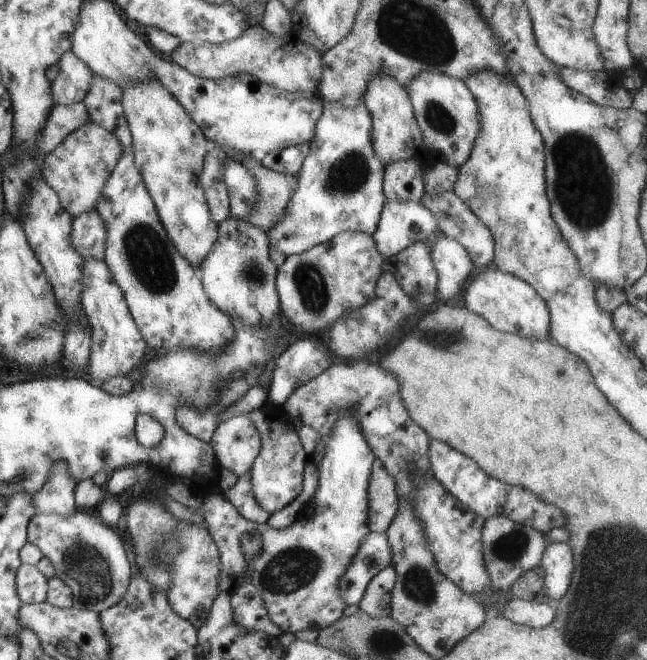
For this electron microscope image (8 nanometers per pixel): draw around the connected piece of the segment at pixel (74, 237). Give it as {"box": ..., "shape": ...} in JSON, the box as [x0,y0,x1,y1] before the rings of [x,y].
{"box":[71,209,107,261],"shape":[[[95,209],[73,217],[71,241],[84,259],[104,261],[107,226]]]}

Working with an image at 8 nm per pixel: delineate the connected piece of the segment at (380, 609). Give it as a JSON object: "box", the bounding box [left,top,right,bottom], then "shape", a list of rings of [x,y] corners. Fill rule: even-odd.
{"box":[360,564,398,616],"shape":[[[393,564],[388,565],[368,583],[363,597],[360,599],[360,609],[370,616],[391,616],[391,592],[397,585],[398,575]]]}

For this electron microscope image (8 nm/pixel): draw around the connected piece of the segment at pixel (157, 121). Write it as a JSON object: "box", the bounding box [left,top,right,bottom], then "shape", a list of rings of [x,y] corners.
{"box":[122,81,217,268],"shape":[[[158,81],[122,87],[123,109],[133,138],[136,166],[176,250],[200,268],[217,240],[216,224],[199,181],[209,142],[178,99]]]}

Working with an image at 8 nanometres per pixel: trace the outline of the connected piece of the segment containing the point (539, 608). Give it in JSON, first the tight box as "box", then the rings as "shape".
{"box":[502,598,556,629],"shape":[[[512,598],[505,605],[502,615],[519,625],[539,629],[548,626],[555,619],[556,607],[549,602]]]}

